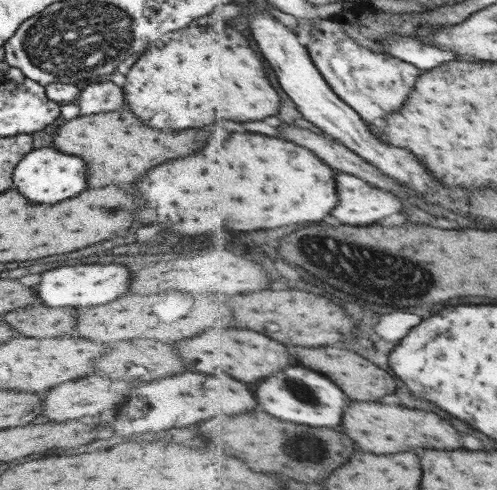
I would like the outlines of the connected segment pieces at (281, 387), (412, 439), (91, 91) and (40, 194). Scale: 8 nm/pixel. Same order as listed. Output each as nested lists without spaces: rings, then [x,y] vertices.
[[[299,366],[285,368],[277,376],[269,376],[267,380],[257,382],[255,396],[259,396],[259,404],[265,408],[265,412],[283,420],[309,424],[309,426],[337,426],[339,410],[343,418],[343,410],[349,404],[349,398],[345,396],[345,392],[339,390],[339,386],[335,386],[329,378]]]
[[[353,402],[347,408],[345,416],[345,430],[347,434],[367,452],[375,454],[393,454],[393,452],[415,452],[417,448],[441,448],[441,450],[455,450],[461,448],[459,432],[445,420],[439,420],[437,414],[429,414],[423,410],[411,410],[405,406],[387,406],[375,402]]]
[[[91,82],[80,90],[75,100],[79,114],[97,114],[97,112],[109,112],[123,104],[121,90],[111,82]]]
[[[37,148],[25,154],[13,168],[13,188],[33,204],[57,204],[65,198],[77,196],[85,188],[85,166],[77,156],[55,152],[53,148]]]

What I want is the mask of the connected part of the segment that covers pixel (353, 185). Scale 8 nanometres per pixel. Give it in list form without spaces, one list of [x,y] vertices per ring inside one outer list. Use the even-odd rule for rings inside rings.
[[[337,172],[335,180],[339,180],[339,208],[335,208],[333,216],[343,224],[373,224],[375,220],[383,220],[401,210],[401,202],[395,196],[373,188],[351,173]],[[367,196],[371,196],[371,200],[367,200]]]

